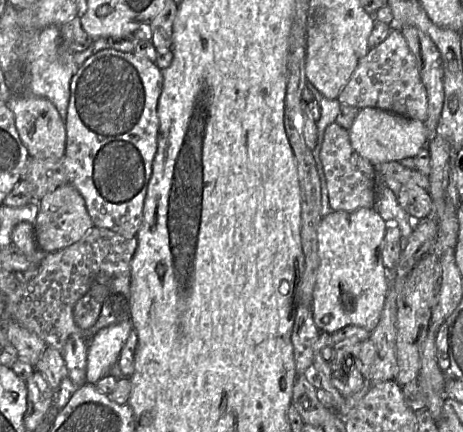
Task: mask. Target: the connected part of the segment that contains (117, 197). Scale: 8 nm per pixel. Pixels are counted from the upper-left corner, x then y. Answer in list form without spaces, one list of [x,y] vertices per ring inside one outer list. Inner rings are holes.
[[[113,48],[93,53],[78,67],[70,83],[70,98],[64,120],[66,145],[63,155],[68,184],[77,188],[83,196],[95,227],[109,229],[125,238],[136,238],[142,224],[144,201],[157,151],[157,107],[162,84],[162,71],[154,62]]]

